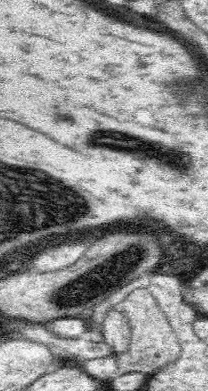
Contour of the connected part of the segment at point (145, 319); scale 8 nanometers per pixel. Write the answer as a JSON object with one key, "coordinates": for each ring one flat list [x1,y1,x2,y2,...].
{"coordinates":[[134,287,132,291,127,291,126,297,120,301,118,306,127,317,129,329,131,330,127,348,121,352,113,353,117,361,118,373,130,374,138,372,150,375,164,362,177,357,179,345,176,336,171,330,166,314,147,287]]}

